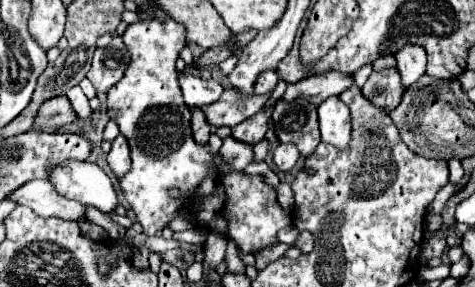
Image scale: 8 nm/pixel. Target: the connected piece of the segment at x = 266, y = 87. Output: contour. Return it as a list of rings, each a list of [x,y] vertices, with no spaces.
[[[264,71],[258,77],[256,85],[254,85],[254,95],[266,95],[266,93],[270,93],[276,87],[276,83],[278,83],[276,71]]]

